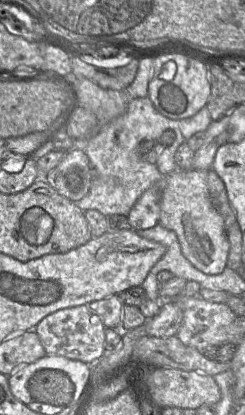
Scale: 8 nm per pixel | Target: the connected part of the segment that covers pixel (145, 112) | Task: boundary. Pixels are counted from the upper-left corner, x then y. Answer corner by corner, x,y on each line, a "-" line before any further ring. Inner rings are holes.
147,97
131,98
126,111
104,127
100,127
84,142
76,142
87,154
92,166
92,183
90,190
81,200
75,202
84,212
90,209
105,216
128,216
131,208
141,195
163,176
169,175
177,168
175,153
179,145
187,141
178,126
179,120
170,119
159,113
-
166,130
175,133
175,140
169,146
162,146
162,151
155,164
140,155
141,141
159,141

